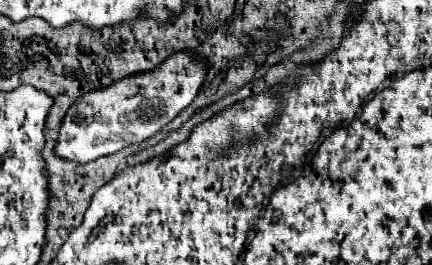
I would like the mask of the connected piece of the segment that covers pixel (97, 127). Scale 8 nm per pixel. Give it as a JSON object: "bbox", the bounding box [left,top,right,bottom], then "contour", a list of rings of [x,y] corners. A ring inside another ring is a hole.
{"bbox":[54,51,204,165],"contour":[[[180,51],[168,57],[158,69],[150,73],[132,75],[112,83],[112,87],[82,95],[66,111],[54,153],[62,159],[84,165],[132,143],[146,141],[192,103],[202,87],[204,77],[204,59],[192,55],[190,51]]]}

